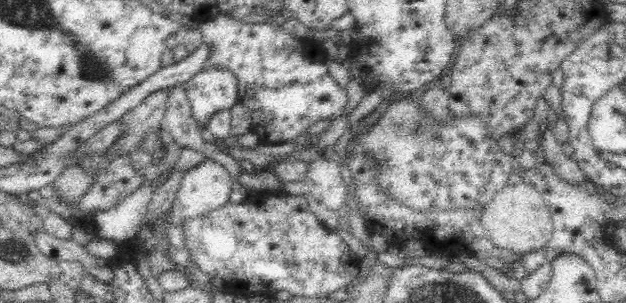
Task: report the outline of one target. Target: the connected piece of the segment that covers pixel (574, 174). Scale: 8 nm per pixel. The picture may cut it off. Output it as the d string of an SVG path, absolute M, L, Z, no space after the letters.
M551 126L546 129L539 144L544 151L546 163L558 177L574 185L587 180L579 165L571 157L565 156Z

